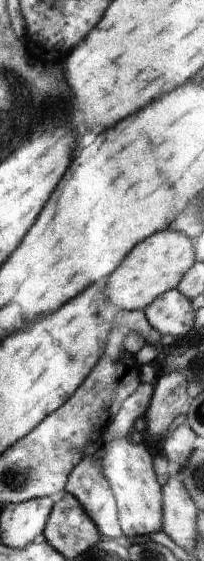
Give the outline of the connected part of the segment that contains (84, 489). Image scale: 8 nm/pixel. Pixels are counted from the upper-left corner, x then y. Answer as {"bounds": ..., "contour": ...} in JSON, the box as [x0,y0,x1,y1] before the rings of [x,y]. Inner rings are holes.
{"bounds":[64,456,122,541],"contour":[[[93,456],[85,457],[68,479],[68,487],[64,493],[70,493],[87,510],[89,517],[96,522],[97,529],[104,537],[115,541],[122,535],[118,521],[118,509],[107,477],[103,475],[101,462]]]}

